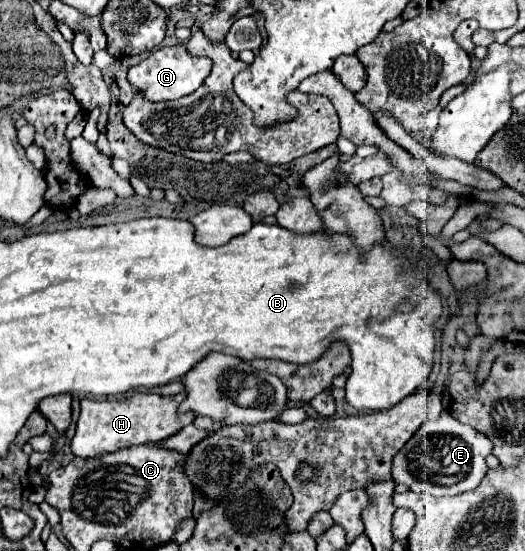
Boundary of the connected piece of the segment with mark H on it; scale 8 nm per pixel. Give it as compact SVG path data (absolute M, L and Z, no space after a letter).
M138 392L132 398L122 400L82 400L82 412L76 426L76 436L72 438L74 456L92 458L104 452L116 452L120 448L128 448L134 444L156 444L164 438L176 434L184 426L192 424L196 414L186 412L178 414L178 406L184 400L184 394L176 396L160 396Z

